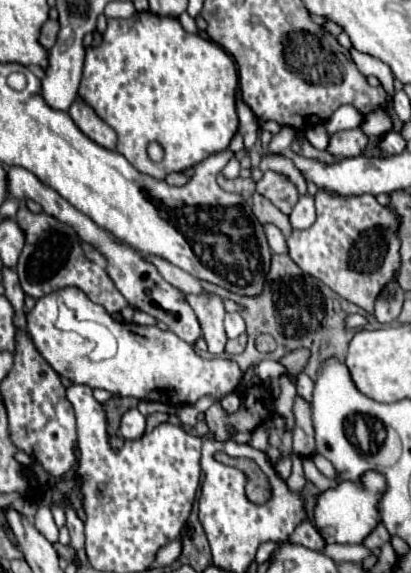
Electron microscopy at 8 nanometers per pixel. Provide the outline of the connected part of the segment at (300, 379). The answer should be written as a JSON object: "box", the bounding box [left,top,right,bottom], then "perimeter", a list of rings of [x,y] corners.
{"box":[295,372,313,402],"perimeter":[[[299,372],[295,376],[295,386],[297,386],[297,394],[303,396],[309,402],[311,400],[311,394],[313,394],[313,380],[305,372]]]}

